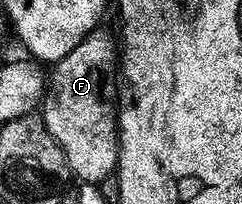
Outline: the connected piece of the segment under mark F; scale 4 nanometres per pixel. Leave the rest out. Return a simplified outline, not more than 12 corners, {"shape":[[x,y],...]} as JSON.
{"shape":[[113,40],[52,65],[41,121],[74,177],[117,171]]}

